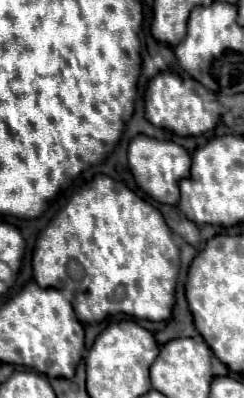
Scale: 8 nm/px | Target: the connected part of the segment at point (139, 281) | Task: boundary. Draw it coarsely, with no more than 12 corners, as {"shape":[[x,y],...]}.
{"shape":[[97,175],[33,251],[81,323],[169,319],[163,215]]}

